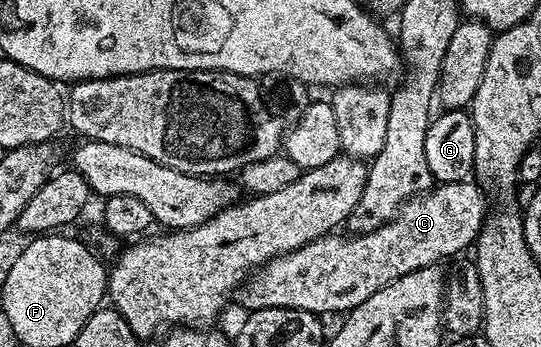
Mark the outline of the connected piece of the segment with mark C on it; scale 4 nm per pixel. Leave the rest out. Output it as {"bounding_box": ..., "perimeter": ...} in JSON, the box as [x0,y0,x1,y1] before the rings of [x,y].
{"bounding_box":[238,179,489,315],"perimeter":[[[469,179],[466,181],[445,181],[437,184],[435,187],[428,190],[427,193],[421,193],[418,197],[412,197],[400,210],[396,213],[393,220],[386,222],[382,227],[378,227],[369,233],[358,233],[355,235],[343,235],[333,231],[327,237],[319,237],[310,243],[306,243],[302,247],[298,247],[292,253],[281,253],[280,256],[268,261],[265,265],[260,266],[259,270],[253,272],[248,280],[240,286],[238,290],[238,298],[245,305],[245,310],[251,311],[254,309],[301,309],[302,311],[310,311],[317,315],[325,315],[324,313],[340,313],[339,315],[347,314],[349,309],[358,307],[358,303],[366,303],[366,299],[370,299],[370,295],[374,295],[374,291],[378,291],[382,287],[386,287],[386,283],[390,283],[394,279],[398,279],[402,275],[410,275],[410,271],[418,271],[422,267],[430,267],[431,265],[440,265],[444,263],[447,257],[455,258],[457,255],[463,254],[463,249],[475,242],[477,235],[480,233],[481,227],[484,226],[484,218],[489,212],[489,198],[486,196],[485,190],[481,188],[475,180]]]}

